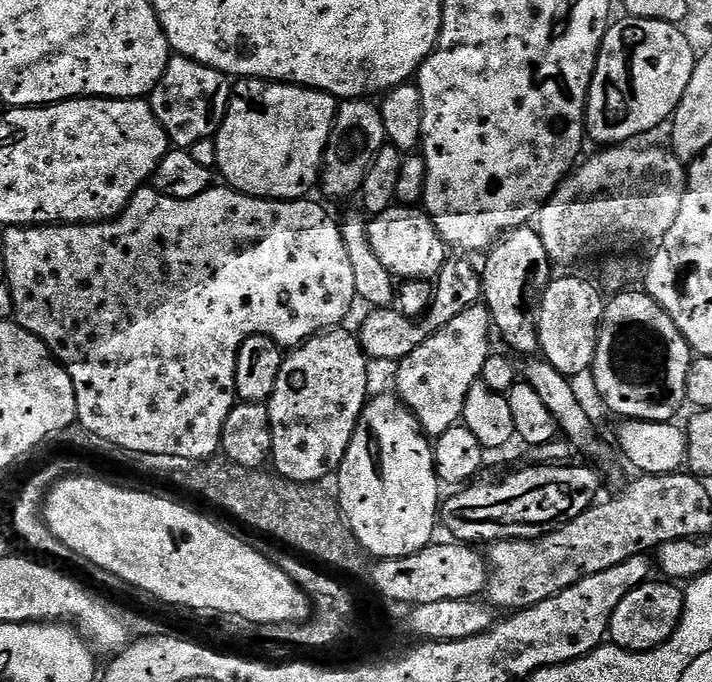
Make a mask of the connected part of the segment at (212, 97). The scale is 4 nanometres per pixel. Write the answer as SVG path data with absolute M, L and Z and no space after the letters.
M173 55L160 81L150 94L150 103L158 122L166 130L173 145L186 150L198 138L215 137L228 109L230 80L225 73L191 60L189 56Z

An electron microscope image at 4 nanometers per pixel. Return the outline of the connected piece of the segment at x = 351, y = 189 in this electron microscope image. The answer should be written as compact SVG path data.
M348 98L337 107L336 120L330 130L330 138L324 147L320 163L319 187L324 187L328 196L352 196L359 193L364 185L368 167L386 142L382 114L379 107L368 98Z

